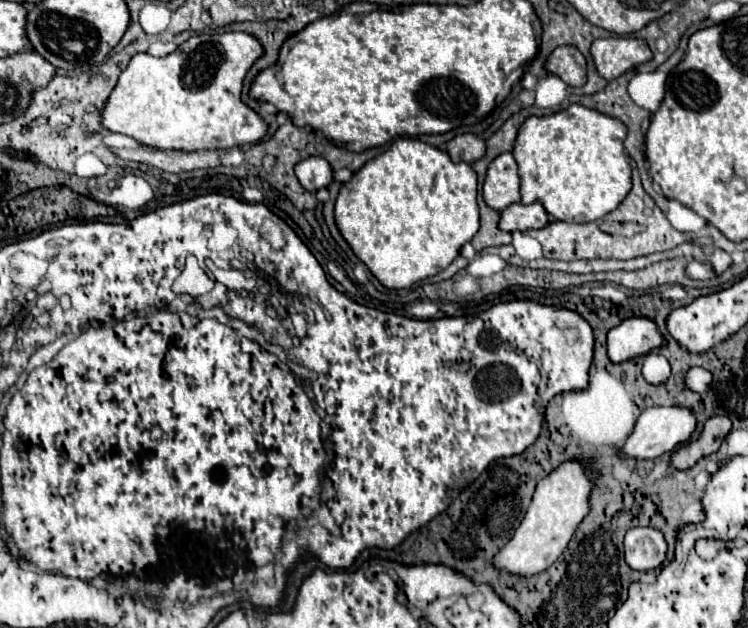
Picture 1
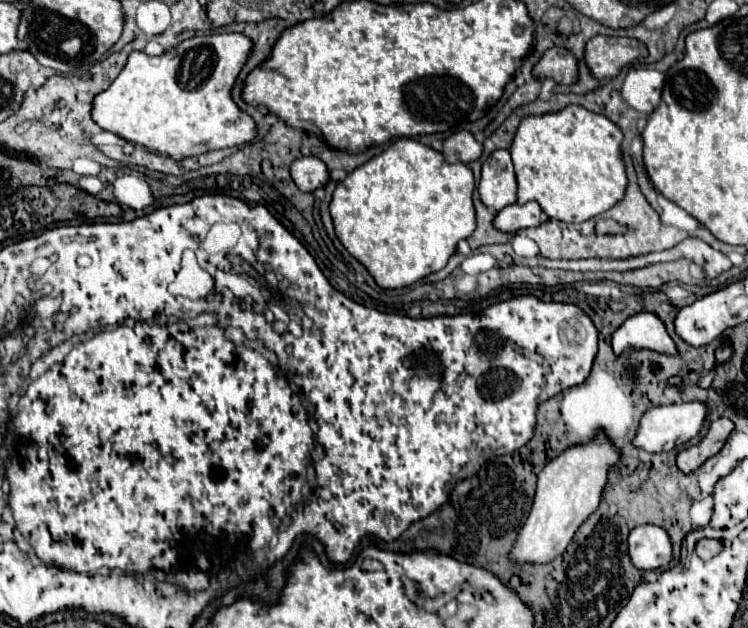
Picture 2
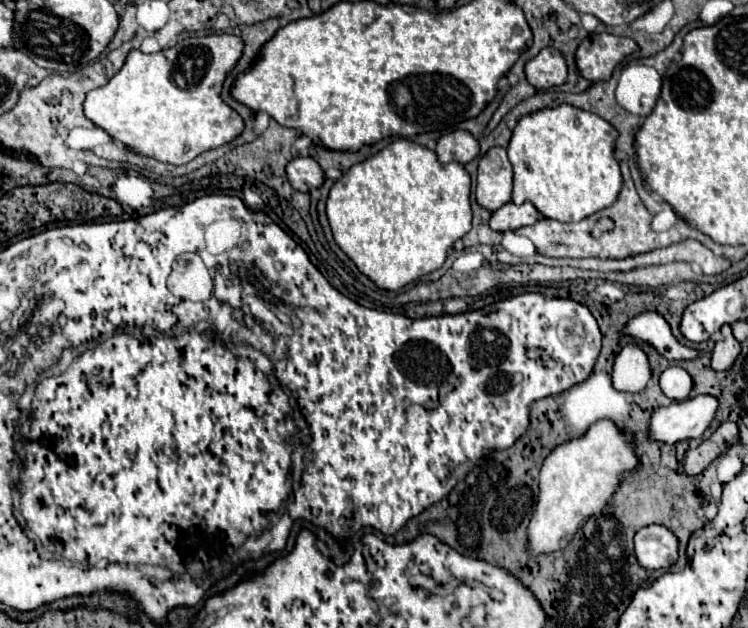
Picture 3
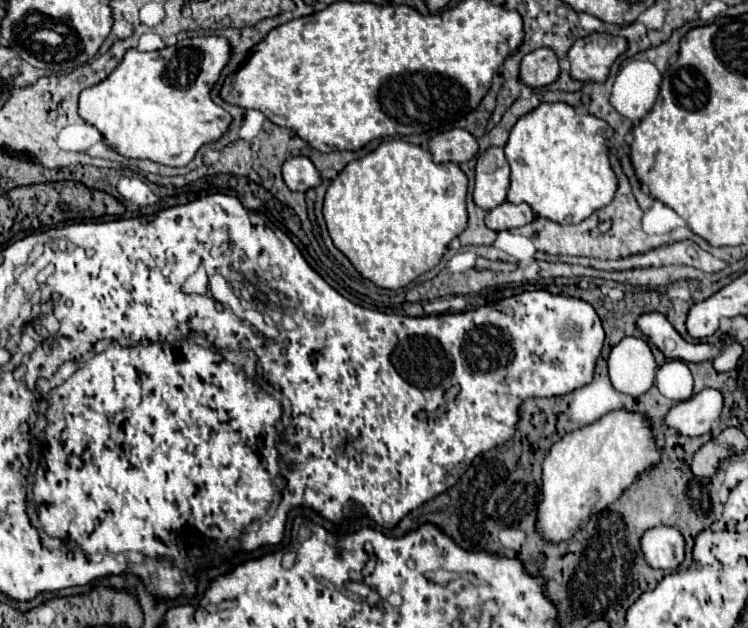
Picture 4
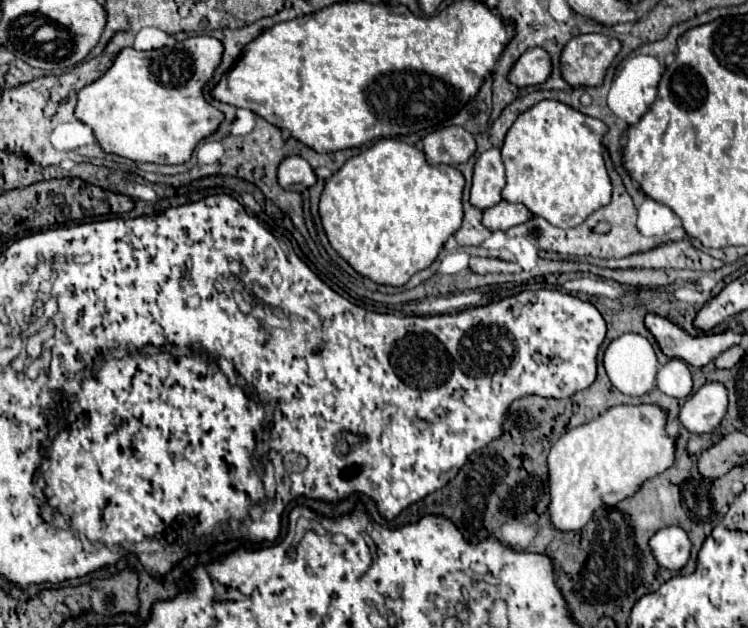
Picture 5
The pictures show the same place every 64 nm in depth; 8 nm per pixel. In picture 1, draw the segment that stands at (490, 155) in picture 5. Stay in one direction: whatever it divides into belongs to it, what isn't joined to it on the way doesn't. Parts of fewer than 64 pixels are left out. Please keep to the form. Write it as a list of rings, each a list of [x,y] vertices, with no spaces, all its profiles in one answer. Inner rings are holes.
[[[510,152],[496,156],[490,162],[484,178],[484,186],[482,186],[484,202],[490,208],[502,212],[510,204],[520,202],[518,188],[520,188],[520,178],[518,178],[518,166],[514,156]]]

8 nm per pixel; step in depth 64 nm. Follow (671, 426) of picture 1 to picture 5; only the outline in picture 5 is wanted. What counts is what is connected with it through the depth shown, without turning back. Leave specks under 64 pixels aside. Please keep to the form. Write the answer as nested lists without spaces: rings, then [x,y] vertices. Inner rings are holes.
[[[706,382],[692,394],[682,410],[680,422],[696,434],[708,434],[724,420],[728,412],[728,390],[722,382]]]

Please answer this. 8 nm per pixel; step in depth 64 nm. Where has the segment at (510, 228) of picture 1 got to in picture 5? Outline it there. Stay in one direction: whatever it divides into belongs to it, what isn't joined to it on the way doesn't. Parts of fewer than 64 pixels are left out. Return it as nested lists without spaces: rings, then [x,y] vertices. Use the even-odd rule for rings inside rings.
[[[506,200],[484,210],[484,226],[488,230],[506,232],[512,226],[526,222],[528,218],[530,218],[530,212],[526,210],[524,204],[512,204],[512,202],[506,202]]]

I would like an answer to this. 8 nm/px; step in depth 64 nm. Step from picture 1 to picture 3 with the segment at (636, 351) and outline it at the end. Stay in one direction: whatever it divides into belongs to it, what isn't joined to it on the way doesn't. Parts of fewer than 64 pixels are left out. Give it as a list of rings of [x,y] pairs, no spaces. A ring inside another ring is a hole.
[[[658,312],[638,314],[628,322],[624,332],[636,340],[652,344],[668,360],[694,360],[696,356],[702,356],[700,350],[680,344],[672,334],[670,324]]]

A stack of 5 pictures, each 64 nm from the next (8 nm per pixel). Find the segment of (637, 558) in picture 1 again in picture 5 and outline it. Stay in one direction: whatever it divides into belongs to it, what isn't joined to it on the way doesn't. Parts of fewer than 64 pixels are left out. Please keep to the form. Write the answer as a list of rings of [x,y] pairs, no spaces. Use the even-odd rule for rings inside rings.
[[[668,526],[658,530],[652,536],[650,546],[658,564],[666,566],[668,570],[680,570],[690,560],[692,542],[688,538],[688,532],[680,526]]]

